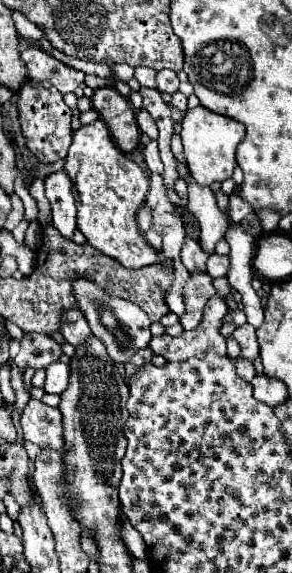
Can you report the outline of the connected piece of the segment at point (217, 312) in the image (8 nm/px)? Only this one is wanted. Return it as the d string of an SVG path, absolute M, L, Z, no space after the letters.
M213 295L207 301L203 323L197 327L197 331L189 333L185 331L181 337L171 335L159 335L153 337L149 347L153 355L161 355L167 361L183 361L195 355L207 355L207 351L215 351L217 355L227 355L225 351L225 339L219 335L221 319L227 313L227 303L221 295Z

